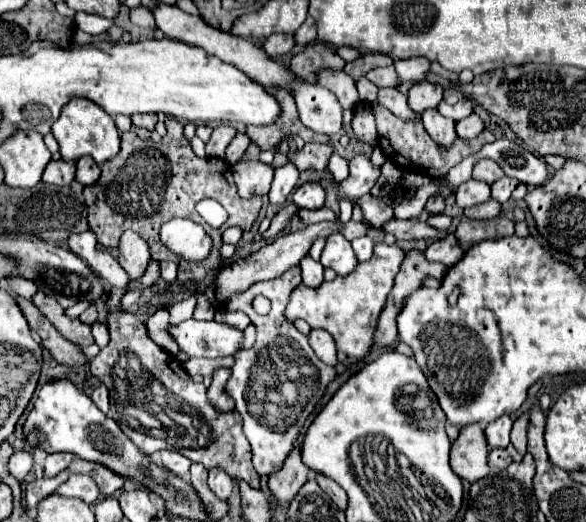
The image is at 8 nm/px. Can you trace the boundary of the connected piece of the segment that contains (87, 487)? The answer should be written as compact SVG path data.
M71 475L69 481L63 483L55 493L61 497L77 497L77 499L85 501L87 505L91 505L99 497L99 489L85 475Z

